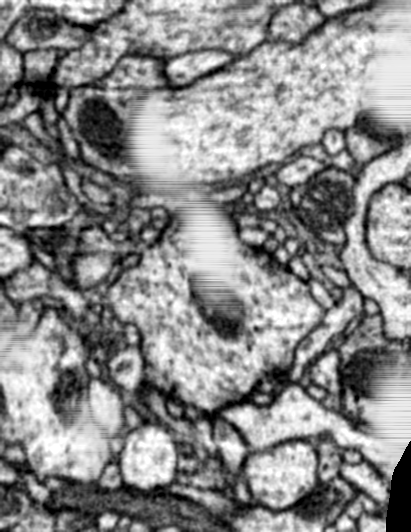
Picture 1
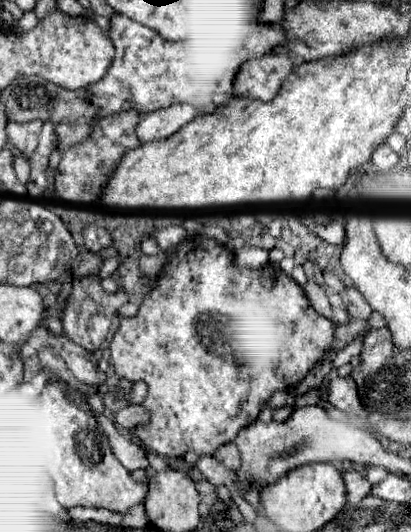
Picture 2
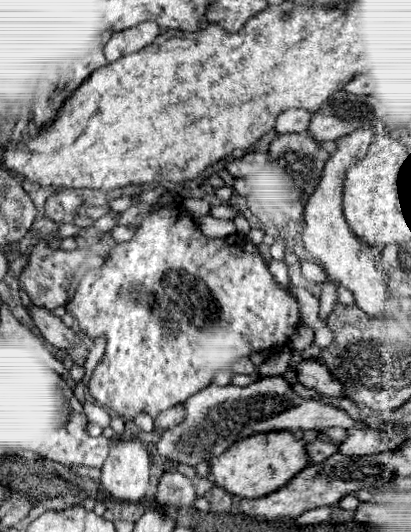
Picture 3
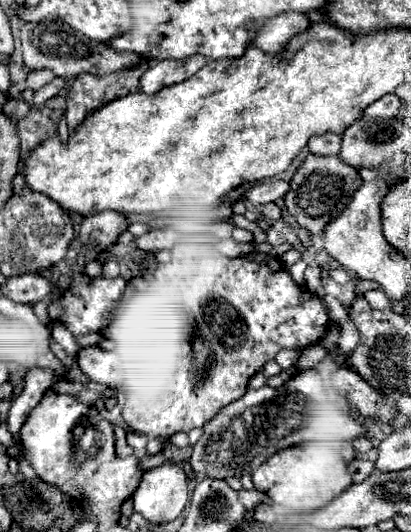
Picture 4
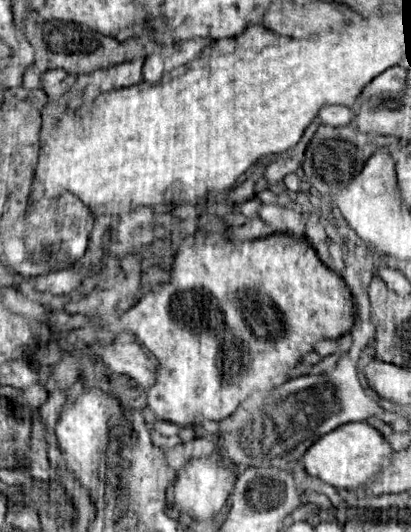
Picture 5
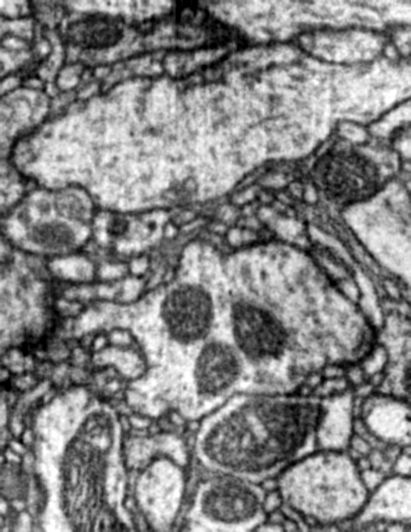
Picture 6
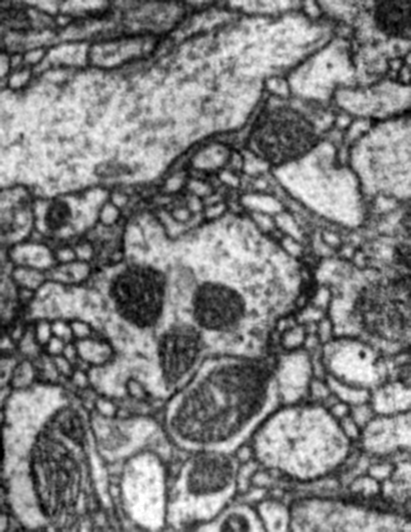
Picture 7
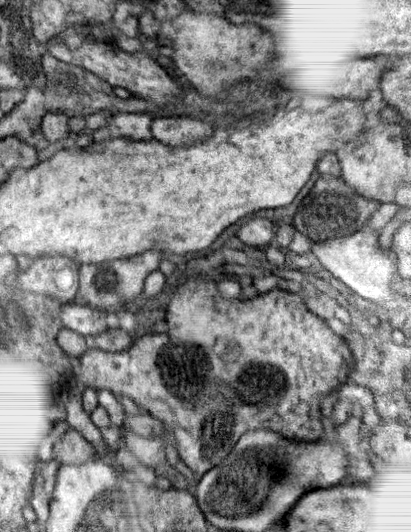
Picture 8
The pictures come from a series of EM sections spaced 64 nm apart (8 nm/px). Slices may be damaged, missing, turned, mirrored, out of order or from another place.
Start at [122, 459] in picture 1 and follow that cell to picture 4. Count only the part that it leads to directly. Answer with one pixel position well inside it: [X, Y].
[162, 495]

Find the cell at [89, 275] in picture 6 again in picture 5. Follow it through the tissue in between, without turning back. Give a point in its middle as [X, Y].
[58, 282]

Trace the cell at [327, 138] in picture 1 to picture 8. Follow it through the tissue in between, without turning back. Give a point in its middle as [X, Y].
[329, 166]

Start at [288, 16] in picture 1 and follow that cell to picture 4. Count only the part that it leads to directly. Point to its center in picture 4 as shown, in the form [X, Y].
[270, 37]

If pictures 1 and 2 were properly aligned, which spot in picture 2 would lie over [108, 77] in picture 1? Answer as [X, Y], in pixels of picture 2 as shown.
[95, 140]

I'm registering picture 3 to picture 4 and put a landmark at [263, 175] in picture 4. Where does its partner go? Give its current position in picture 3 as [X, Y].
[235, 151]

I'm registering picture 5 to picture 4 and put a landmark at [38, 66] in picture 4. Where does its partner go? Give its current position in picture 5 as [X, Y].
[49, 66]

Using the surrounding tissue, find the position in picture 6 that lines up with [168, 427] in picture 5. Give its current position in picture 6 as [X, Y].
[141, 420]

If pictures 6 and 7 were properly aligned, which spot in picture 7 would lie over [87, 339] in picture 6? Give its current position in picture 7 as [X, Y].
[43, 322]

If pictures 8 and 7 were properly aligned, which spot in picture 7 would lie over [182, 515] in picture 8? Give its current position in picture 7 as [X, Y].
[146, 441]

